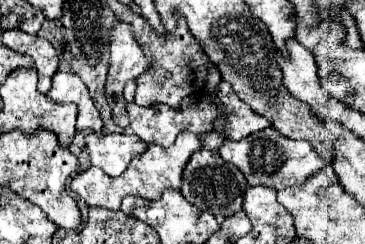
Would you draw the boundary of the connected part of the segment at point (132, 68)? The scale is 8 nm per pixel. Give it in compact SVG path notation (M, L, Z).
M116 22L112 44L110 44L110 70L106 80L106 96L114 118L127 113L127 102L122 96L122 88L130 78L142 76L144 70L152 68L152 60L144 54L138 40L132 34L130 24Z

